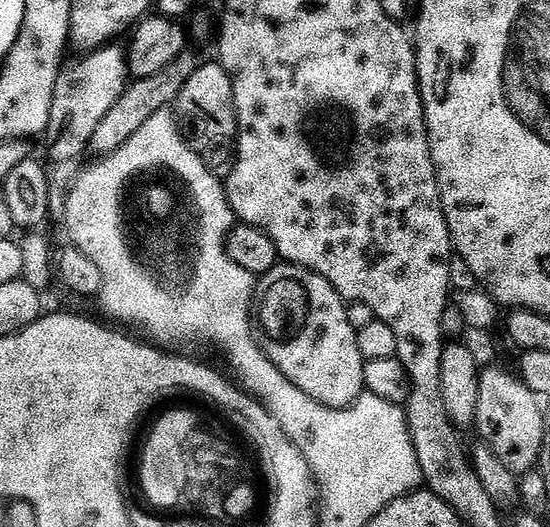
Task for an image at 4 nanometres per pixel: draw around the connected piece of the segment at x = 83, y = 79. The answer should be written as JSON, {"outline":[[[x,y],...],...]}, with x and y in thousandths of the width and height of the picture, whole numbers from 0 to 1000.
{"outline":[[[189,85],[138,120],[124,118],[104,146],[96,176],[96,207],[89,214],[89,237],[82,266],[93,277],[93,294],[107,306],[129,306],[160,288],[165,262],[205,199],[213,197],[235,159],[231,112],[209,85]]]}

